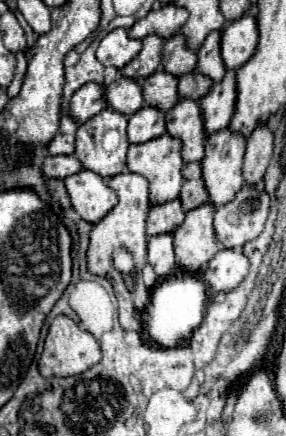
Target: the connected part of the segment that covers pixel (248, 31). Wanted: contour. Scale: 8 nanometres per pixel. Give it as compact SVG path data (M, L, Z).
M252 16L228 22L222 30L222 58L226 68L240 68L258 46L258 24Z

